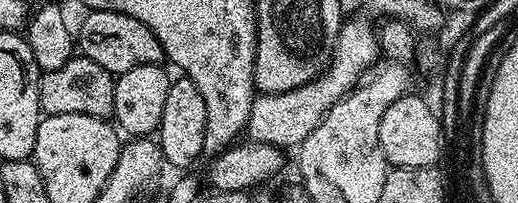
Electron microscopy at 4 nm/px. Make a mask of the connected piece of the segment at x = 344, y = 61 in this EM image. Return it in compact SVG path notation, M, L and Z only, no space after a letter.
M351 19L346 20L338 33L331 63L322 77L314 77L312 81L297 87L293 91L264 93L256 96L253 111L249 111L249 123L245 130L246 136L253 141L276 145L284 151L290 150L290 145L291 148L297 147L302 141L309 139L313 127L319 125L319 120L344 95L360 84L364 74L380 60L381 50L378 36L367 37L366 33L363 24L351 21Z

